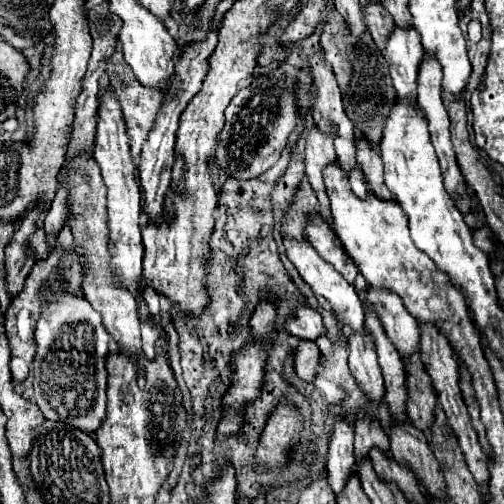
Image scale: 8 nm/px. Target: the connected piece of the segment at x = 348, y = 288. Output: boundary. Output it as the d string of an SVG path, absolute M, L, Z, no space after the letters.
M284 237L284 247L286 247L286 253L288 253L288 259L296 265L300 277L312 287L314 295L322 295L324 299L328 299L340 327L346 333L350 333L350 331L360 333L364 329L364 325L362 325L364 317L362 317L362 303L358 299L358 293L356 293L354 285L346 283L344 277L332 265L326 265L326 261L322 261L322 257L318 257L316 249L312 249L310 243L298 243L298 241L292 241L292 239Z

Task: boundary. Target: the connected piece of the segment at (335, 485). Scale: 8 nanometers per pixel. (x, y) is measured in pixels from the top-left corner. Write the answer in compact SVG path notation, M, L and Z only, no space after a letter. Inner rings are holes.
M336 423L328 451L328 485L334 495L340 495L354 471L352 455L354 431L348 423Z

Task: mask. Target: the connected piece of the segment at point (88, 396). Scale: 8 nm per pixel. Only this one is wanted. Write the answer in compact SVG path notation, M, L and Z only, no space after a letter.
M60 293L60 297L54 303L42 305L42 313L36 325L36 343L38 343L38 353L34 357L32 373L34 373L34 391L36 391L36 403L42 409L42 413L48 419L64 421L72 427L78 427L86 433L94 433L106 411L106 367L104 367L104 357L108 353L108 339L110 335L106 333L102 325L102 317L92 309L92 305L86 299L72 297L68 293Z

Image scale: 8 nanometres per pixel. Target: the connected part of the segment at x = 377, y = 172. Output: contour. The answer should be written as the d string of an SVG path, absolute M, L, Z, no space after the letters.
M358 141L358 165L362 167L372 193L382 201L392 201L392 193L384 183L384 165L380 155L366 143Z

